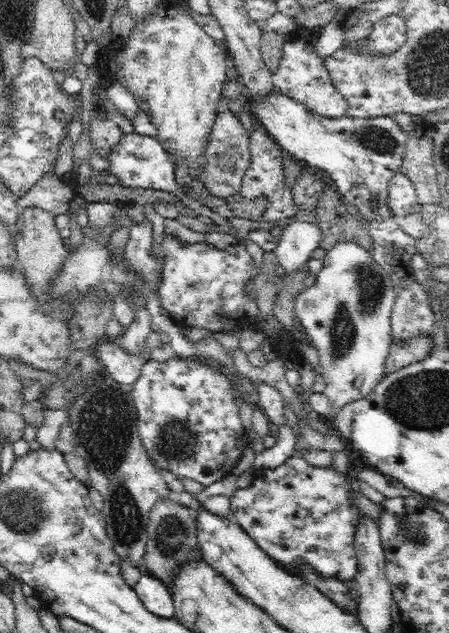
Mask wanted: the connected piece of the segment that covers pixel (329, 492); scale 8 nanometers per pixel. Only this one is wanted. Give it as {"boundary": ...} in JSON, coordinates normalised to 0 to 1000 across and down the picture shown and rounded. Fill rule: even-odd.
{"boundary":[[[657,712],[633,733],[592,741],[586,754],[566,758],[552,771],[526,774],[510,787],[519,817],[595,878],[650,908],[675,910],[673,900],[693,897],[713,910],[775,921],[797,904],[797,882],[786,853],[806,812],[780,788],[777,755],[775,749],[753,746],[739,736],[699,736],[668,712]]]}

